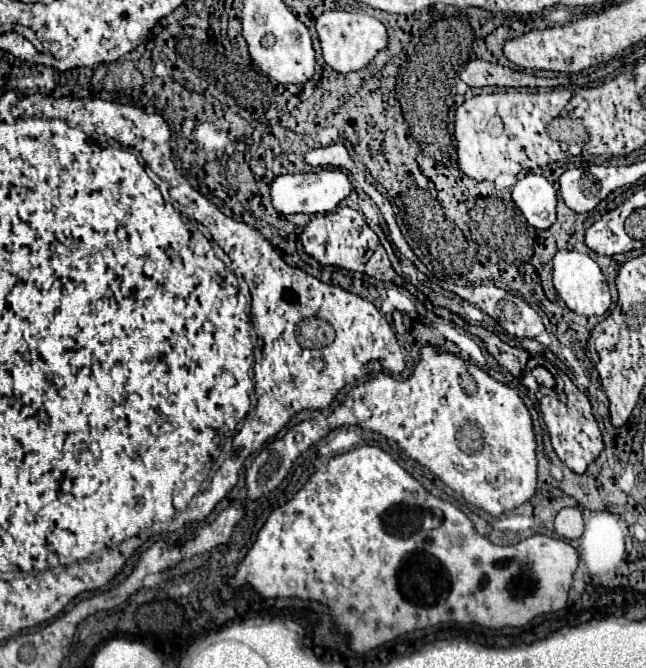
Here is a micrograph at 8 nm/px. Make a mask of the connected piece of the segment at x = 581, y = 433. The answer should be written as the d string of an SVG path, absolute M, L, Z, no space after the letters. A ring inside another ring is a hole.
M537 369L537 377L533 373L533 381L539 385L537 391L537 401L543 413L543 421L549 429L551 435L551 445L557 453L557 457L575 473L585 473L587 465L601 453L603 449L603 439L601 439L601 431L597 427L597 421L591 413L591 403L587 399L585 393L581 393L571 379L565 373L549 373L549 371L541 371ZM561 379L561 383L557 381ZM561 385L561 391L559 391Z

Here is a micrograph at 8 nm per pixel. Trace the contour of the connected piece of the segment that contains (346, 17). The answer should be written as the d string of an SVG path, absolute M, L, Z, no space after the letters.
M327 11L317 17L315 29L321 41L321 51L325 63L337 73L359 71L369 65L369 61L387 47L387 29L381 21L367 15L365 11Z

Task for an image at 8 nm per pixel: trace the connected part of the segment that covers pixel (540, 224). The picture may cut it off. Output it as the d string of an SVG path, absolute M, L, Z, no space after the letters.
M525 175L513 187L513 201L535 229L549 229L557 215L557 193L553 185L541 175Z

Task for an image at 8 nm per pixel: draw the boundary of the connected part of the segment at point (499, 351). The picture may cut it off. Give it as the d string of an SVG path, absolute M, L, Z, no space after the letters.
M467 327L467 329L485 343L485 347L487 347L489 353L493 353L495 357L499 357L499 363L507 365L507 369L511 369L517 375L517 363L513 363L515 361L515 355L513 353L517 353L515 347L509 347L497 335L493 335L491 331L487 331L483 327Z

